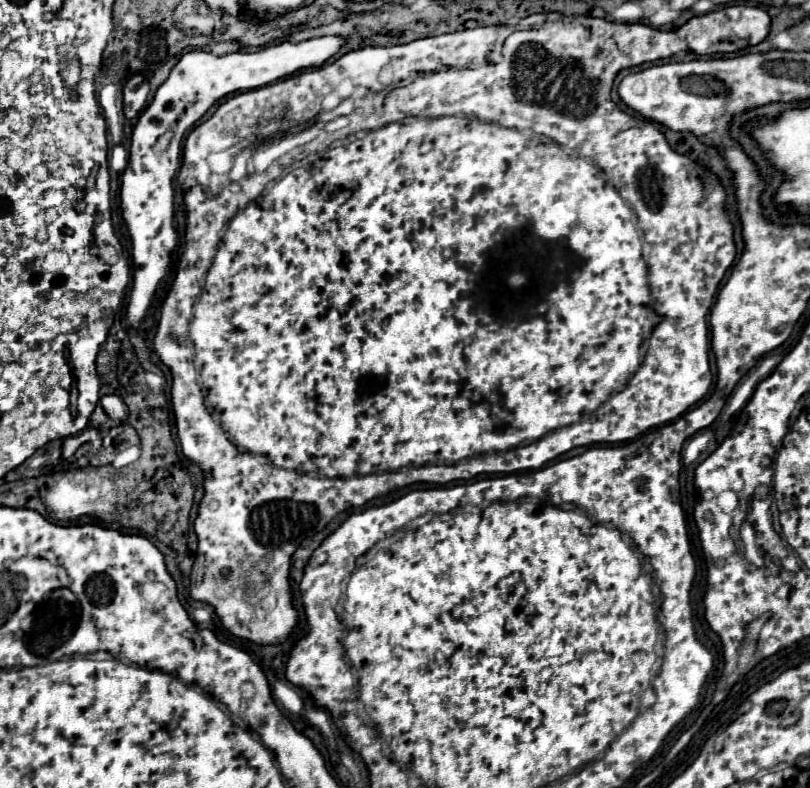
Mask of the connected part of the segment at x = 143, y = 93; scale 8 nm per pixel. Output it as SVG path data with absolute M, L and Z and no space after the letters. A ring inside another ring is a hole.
M135 74L127 80L127 84L123 86L123 112L127 118L135 118L145 108L147 94L149 94L149 84L143 76Z

